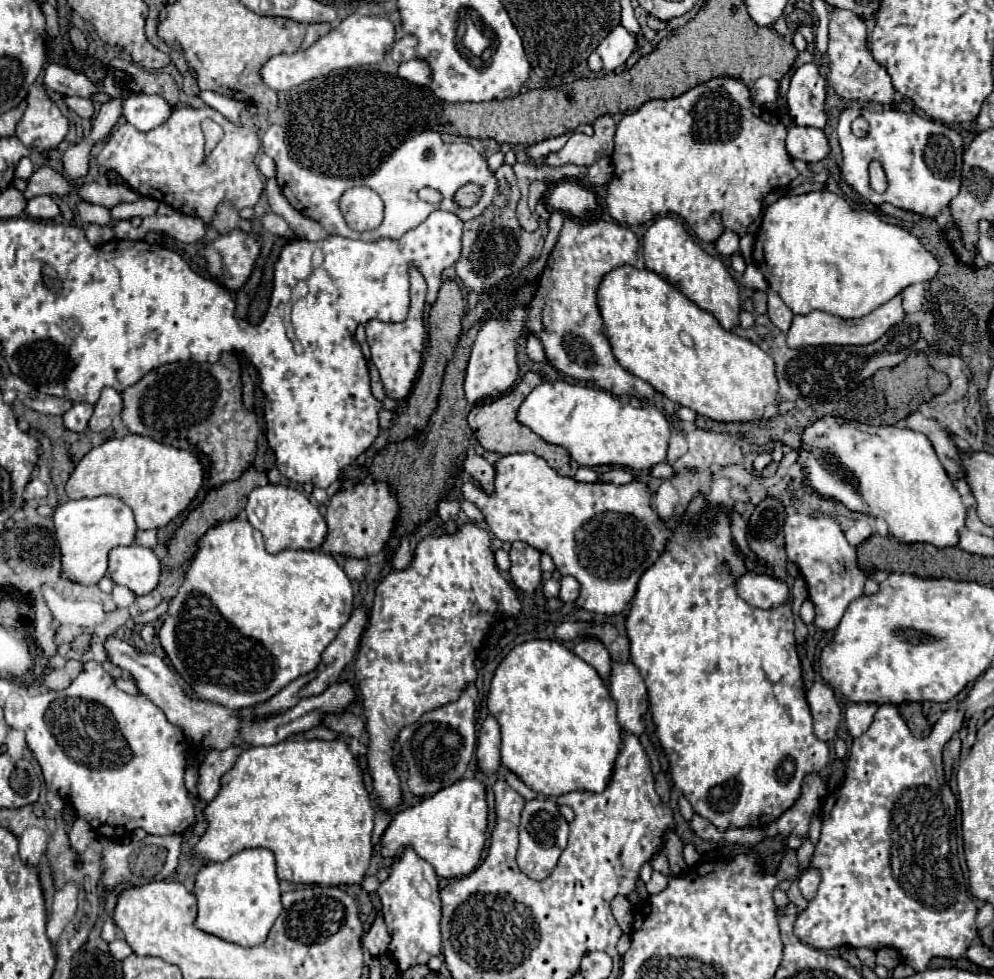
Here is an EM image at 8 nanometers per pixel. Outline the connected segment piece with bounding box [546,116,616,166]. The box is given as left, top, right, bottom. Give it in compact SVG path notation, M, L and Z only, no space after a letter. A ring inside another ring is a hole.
M600 116L598 120L594 120L592 128L594 128L592 136L586 136L580 132L572 134L560 152L546 156L546 164L560 166L570 162L580 166L590 166L604 156L612 156L612 150L614 150L612 138L616 132L614 120L610 116Z

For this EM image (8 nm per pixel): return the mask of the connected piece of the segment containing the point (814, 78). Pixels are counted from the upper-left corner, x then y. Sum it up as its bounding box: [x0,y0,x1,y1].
[788,64,826,126]

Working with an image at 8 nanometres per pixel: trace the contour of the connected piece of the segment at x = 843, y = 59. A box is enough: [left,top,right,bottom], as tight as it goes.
[828,10,894,104]

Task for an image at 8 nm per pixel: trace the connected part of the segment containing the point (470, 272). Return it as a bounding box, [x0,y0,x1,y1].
[456,164,548,292]

